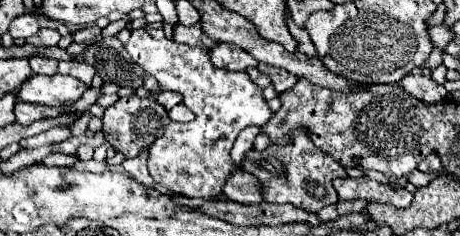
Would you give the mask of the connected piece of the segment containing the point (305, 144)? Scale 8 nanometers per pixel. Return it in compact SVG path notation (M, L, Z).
M305 131L291 133L291 139L293 139L293 143L285 145L285 147L271 145L261 153L251 149L243 161L243 171L251 173L259 179L259 183L263 185L263 195L267 197L267 201L291 203L299 209L319 213L325 205L339 201L339 197L333 189L333 179L335 177L347 177L347 171L341 163L331 159L331 155L317 149Z

